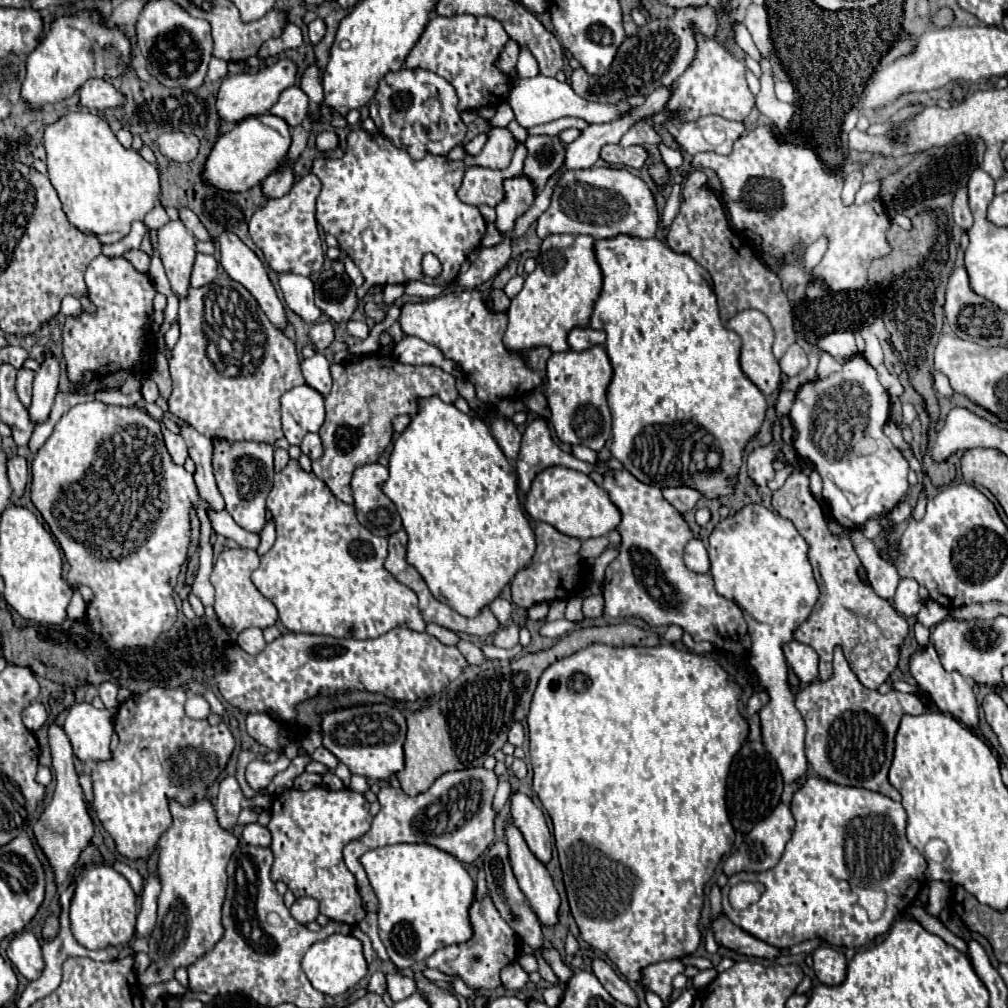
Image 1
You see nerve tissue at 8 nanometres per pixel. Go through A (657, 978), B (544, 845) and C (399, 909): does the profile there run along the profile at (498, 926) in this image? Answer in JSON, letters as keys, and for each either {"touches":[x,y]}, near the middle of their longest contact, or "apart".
{"A":"apart","B":"apart","C":{"touches":[458,942]}}

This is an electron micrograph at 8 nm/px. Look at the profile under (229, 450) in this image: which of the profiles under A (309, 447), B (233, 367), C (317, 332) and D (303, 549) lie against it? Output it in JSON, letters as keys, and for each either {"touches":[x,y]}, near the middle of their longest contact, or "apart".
{"A":"apart","B":{"touches":[243,440]},"C":"apart","D":{"touches":[269,491]}}

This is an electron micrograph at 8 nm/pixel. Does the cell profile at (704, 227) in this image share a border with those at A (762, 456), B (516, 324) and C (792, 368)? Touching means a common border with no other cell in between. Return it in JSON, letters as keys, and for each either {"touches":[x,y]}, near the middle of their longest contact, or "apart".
{"A":"apart","B":"apart","C":{"touches":[787,349]}}

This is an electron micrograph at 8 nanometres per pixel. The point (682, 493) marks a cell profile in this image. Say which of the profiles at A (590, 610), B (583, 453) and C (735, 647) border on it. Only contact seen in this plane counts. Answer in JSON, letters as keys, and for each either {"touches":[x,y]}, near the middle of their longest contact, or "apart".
{"A":"apart","B":"apart","C":{"touches":[670,504]}}

